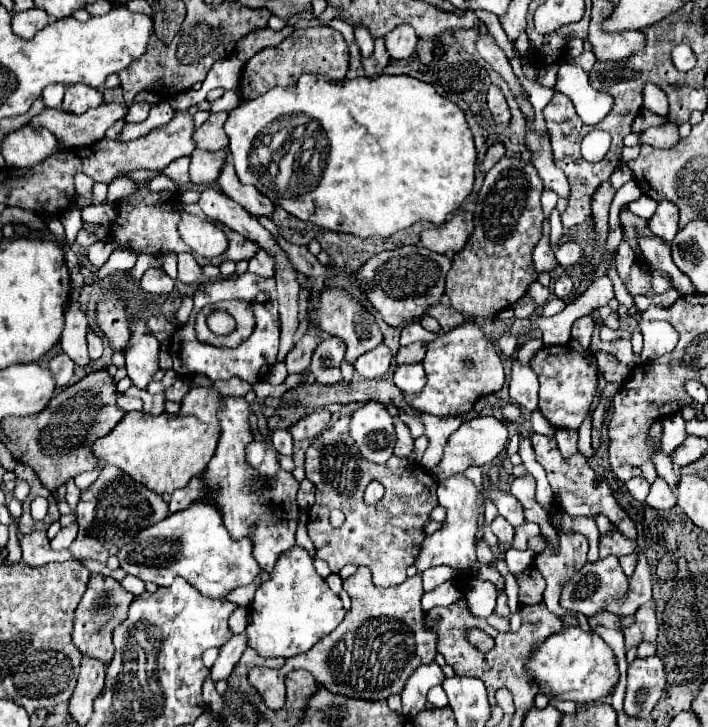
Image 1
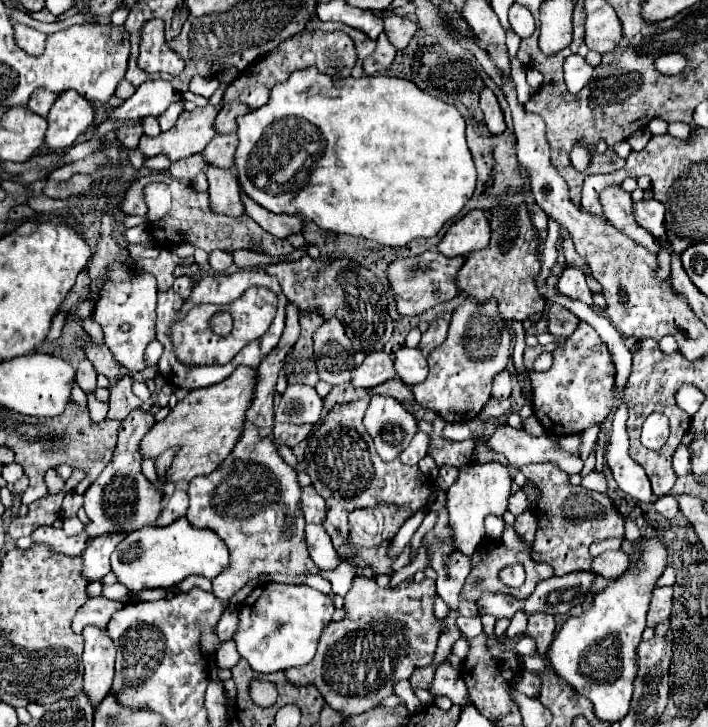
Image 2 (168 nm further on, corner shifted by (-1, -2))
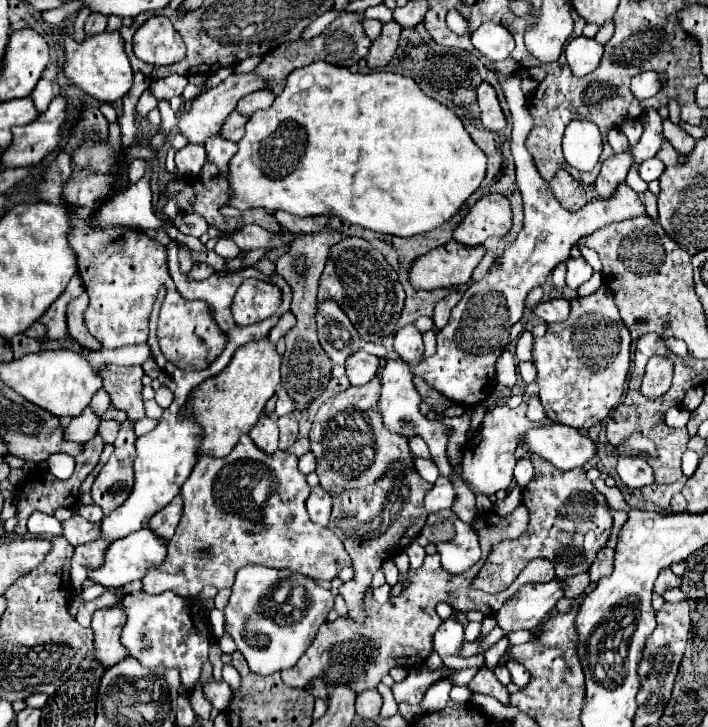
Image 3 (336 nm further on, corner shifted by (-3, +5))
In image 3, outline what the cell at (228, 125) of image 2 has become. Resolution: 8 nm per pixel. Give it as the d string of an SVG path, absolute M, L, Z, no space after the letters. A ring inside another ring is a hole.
M254 91L238 101L236 111L240 115L252 115L258 109L268 109L272 105L272 101L274 101L274 95L270 91Z

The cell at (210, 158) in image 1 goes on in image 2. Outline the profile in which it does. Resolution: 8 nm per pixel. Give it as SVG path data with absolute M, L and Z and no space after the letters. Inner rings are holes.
M216 134L206 150L202 152L204 160L208 164L214 164L218 168L232 168L234 166L234 154L238 148L238 136L232 134Z

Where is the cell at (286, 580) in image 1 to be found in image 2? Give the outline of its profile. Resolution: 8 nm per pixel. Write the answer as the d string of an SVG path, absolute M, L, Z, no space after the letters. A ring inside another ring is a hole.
M262 584L240 604L240 624L234 634L238 654L264 674L304 666L314 658L320 632L330 624L332 614L332 598L310 586Z

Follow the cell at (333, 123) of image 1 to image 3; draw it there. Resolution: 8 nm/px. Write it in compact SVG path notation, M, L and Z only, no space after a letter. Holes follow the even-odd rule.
M316 61L316 63L310 63L308 67L294 69L288 75L284 91L274 99L270 109L256 111L250 115L248 125L246 125L246 135L238 143L238 153L230 161L228 181L234 191L230 205L240 211L250 209L250 207L264 207L270 213L280 209L280 211L286 211L286 213L292 213L298 217L328 215L328 217L346 219L352 225L360 225L360 227L376 231L376 233L396 235L396 237L412 237L418 233L432 231L432 229L440 227L444 221L448 221L462 207L462 203L480 187L484 175L486 175L486 155L470 139L462 121L454 115L452 109L434 101L426 93L422 93L422 89L416 85L414 79L398 75L398 73L388 73L388 71L374 71L374 73L362 75L362 73L348 71L346 67L336 67L326 61Z

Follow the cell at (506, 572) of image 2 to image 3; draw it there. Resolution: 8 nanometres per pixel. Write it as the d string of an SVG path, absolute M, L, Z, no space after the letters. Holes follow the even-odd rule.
M532 455L530 457L536 473L534 479L522 491L522 503L530 511L528 533L514 541L502 541L496 545L486 559L480 573L472 579L472 589L486 593L500 593L506 589L536 557L546 557L554 563L558 577L570 577L590 569L596 553L606 545L612 529L612 513L606 497L586 479L582 469L560 471L552 463ZM572 507L572 511L564 511Z

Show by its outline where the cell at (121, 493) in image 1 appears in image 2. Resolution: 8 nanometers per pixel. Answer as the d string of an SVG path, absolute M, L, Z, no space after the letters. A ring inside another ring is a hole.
M132 410L118 428L118 444L114 448L112 462L104 468L104 472L98 476L98 480L88 488L84 494L84 510L90 518L86 532L90 538L100 536L102 532L112 532L114 528L126 528L126 530L138 530L146 524L154 524L160 510L162 510L162 494L158 490L152 490L152 484L146 480L146 476L140 470L140 442L144 434L150 430L150 424L154 424L152 414L144 414L142 410Z

